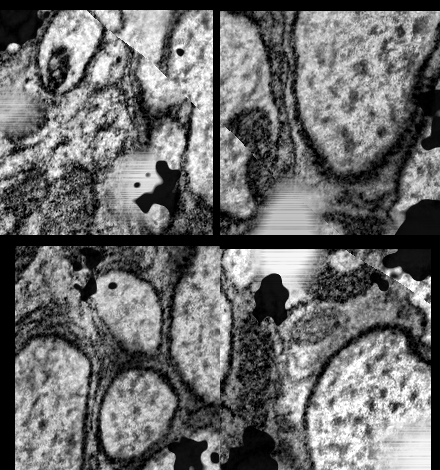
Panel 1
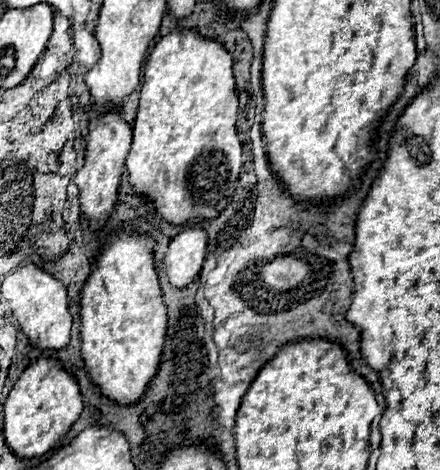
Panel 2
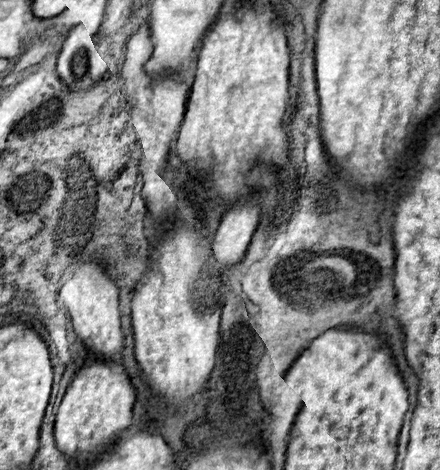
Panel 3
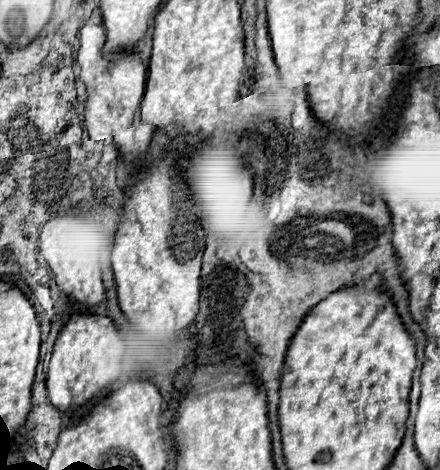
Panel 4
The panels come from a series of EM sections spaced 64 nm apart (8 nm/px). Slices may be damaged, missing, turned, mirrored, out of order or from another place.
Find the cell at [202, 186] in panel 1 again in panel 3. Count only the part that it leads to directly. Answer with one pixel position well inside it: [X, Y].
[233, 124]

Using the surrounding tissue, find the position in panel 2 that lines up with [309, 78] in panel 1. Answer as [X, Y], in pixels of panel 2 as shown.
[276, 115]

